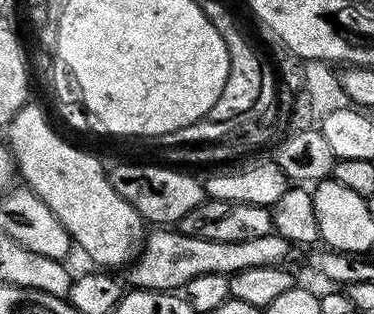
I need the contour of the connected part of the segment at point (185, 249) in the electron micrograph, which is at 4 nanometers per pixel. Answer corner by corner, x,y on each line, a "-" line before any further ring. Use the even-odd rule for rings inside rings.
157,228
153,235
144,239
135,261
128,267
130,287
138,290
177,292
195,276
207,276
207,272
231,275
243,272
243,268
280,266
286,260
291,244
276,232
259,236
259,240
239,240
239,244
219,244
215,240
199,240
187,236
177,228

